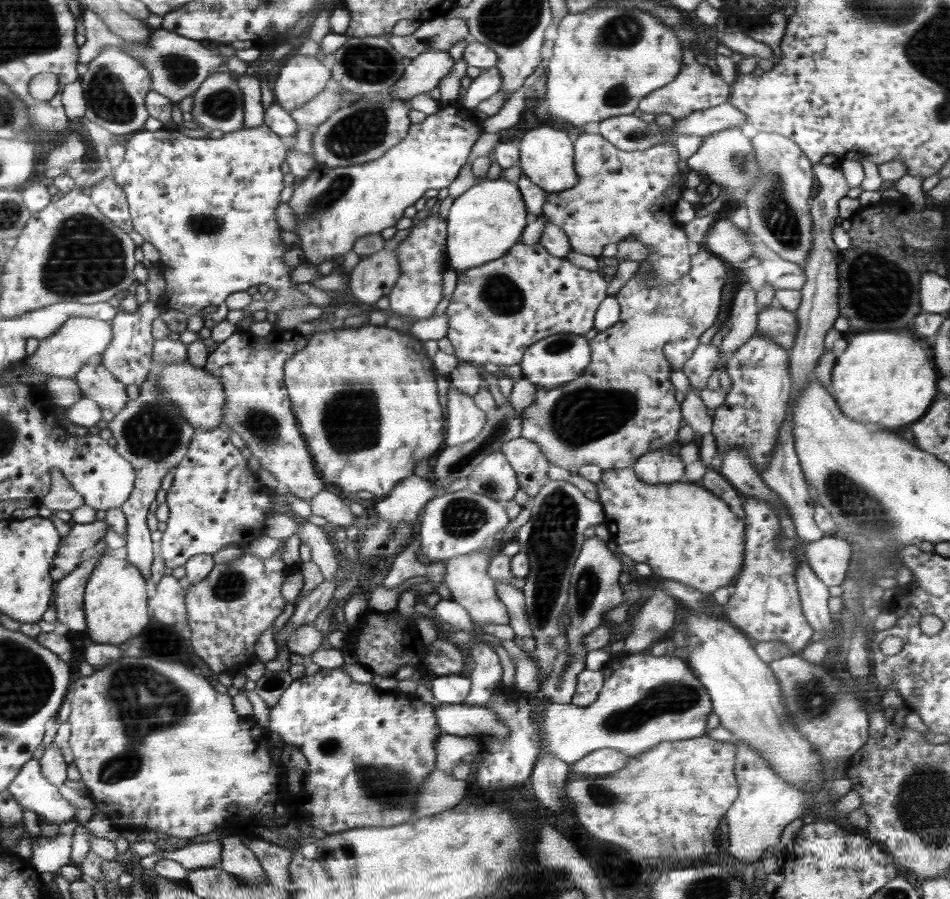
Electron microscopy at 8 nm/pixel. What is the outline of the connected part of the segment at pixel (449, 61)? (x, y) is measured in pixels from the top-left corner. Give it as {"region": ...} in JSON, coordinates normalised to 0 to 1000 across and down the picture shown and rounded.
{"region":[[[451,56],[435,65],[426,73],[426,81],[412,97],[411,106],[417,111],[431,113],[439,106],[448,106],[462,96],[463,90],[474,80],[479,67],[474,58]]]}

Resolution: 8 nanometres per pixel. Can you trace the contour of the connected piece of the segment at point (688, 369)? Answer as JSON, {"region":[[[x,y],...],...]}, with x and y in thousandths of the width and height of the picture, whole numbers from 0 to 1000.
{"region":[[[745,378],[741,383],[736,383],[732,395],[718,410],[728,430],[737,434],[743,432],[745,423],[754,412],[754,400],[756,400],[756,387],[752,387]]]}

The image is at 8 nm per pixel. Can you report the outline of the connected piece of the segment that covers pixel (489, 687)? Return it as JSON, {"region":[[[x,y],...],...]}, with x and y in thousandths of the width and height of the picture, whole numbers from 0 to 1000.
{"region":[[[497,714],[492,721],[494,730],[500,735],[496,745],[496,768],[493,776],[486,782],[491,784],[511,784],[516,781],[520,768],[528,754],[528,739],[522,725],[516,717],[506,714]]]}

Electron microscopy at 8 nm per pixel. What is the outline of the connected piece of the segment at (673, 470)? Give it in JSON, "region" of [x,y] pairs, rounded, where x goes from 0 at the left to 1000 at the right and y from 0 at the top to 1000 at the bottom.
{"region":[[[698,498],[683,503],[667,516],[667,523],[674,534],[682,538],[705,538],[720,534],[720,514],[714,507],[705,505],[706,499]]]}

